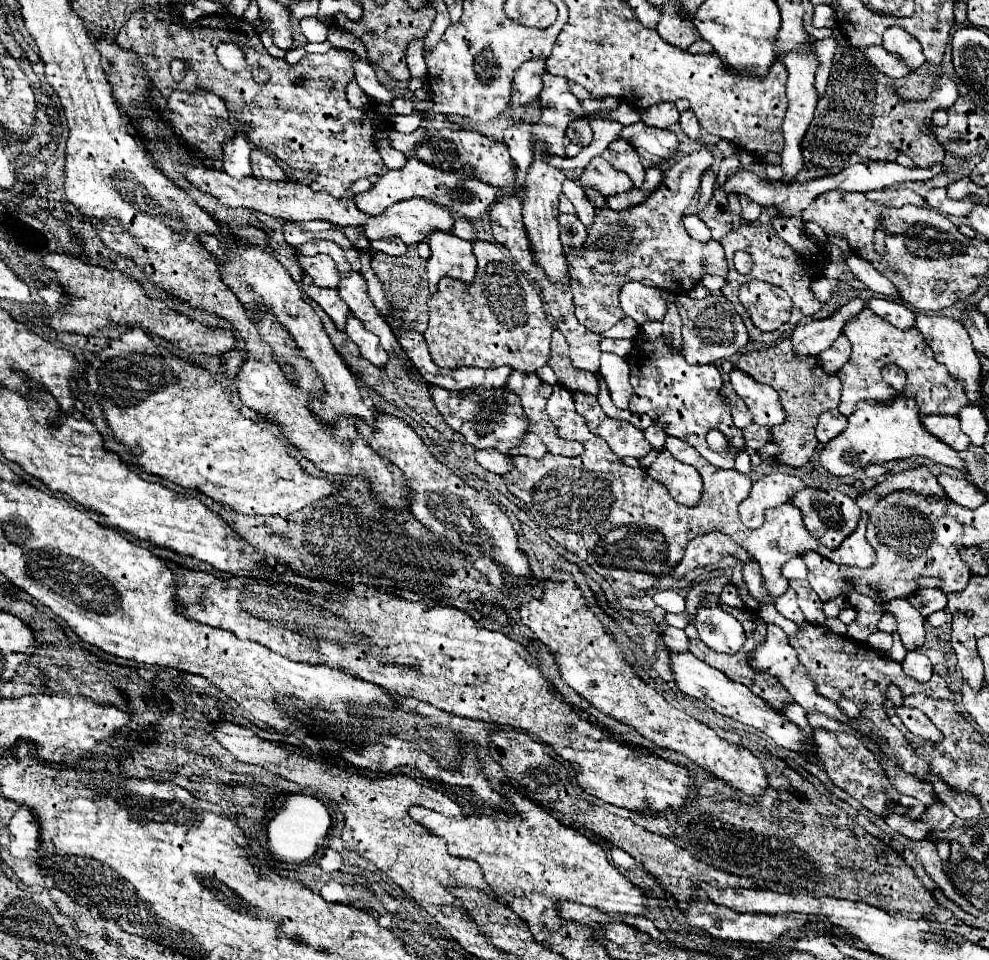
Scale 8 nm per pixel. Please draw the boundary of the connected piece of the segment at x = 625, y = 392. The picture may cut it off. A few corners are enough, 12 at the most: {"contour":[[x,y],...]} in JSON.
{"contour":[[602,352],[598,374],[612,402],[628,408],[632,386],[627,360]]}

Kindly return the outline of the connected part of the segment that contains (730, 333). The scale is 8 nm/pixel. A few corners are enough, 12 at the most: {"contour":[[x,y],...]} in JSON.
{"contour":[[722,294],[676,298],[682,356],[714,364],[748,344]]}

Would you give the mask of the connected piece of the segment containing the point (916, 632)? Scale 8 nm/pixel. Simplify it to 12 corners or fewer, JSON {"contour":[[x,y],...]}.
{"contour":[[908,600],[882,604],[908,652],[924,644],[924,616]]}

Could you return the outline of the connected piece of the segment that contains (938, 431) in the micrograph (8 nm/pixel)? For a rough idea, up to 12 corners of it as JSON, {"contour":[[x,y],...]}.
{"contour":[[928,414],[922,422],[956,452],[970,446],[958,416]]}

